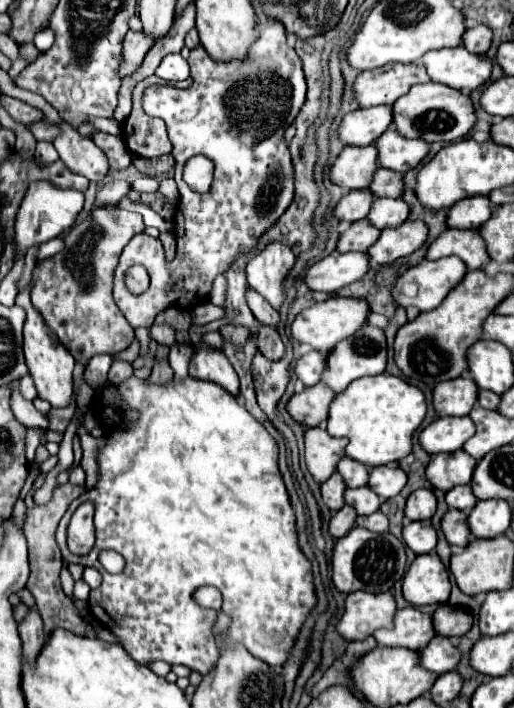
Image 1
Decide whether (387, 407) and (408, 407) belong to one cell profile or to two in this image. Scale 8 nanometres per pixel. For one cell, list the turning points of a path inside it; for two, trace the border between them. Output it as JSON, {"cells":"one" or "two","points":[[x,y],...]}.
{"cells":"one","points":[[397,408]]}

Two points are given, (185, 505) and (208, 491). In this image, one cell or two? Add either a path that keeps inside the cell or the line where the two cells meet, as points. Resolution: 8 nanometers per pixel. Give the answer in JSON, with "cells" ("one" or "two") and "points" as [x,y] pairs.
{"cells":"one","points":[[195,493]]}

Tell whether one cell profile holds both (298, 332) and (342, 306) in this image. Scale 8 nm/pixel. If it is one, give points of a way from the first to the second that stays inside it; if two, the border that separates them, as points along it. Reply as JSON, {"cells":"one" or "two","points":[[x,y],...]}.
{"cells":"one","points":[[333,306]]}

